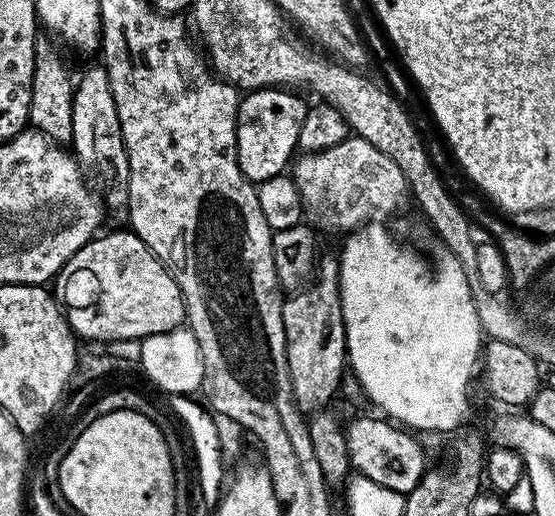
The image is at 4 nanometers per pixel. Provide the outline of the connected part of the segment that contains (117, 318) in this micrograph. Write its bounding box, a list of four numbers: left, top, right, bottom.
[52,229,186,345]

